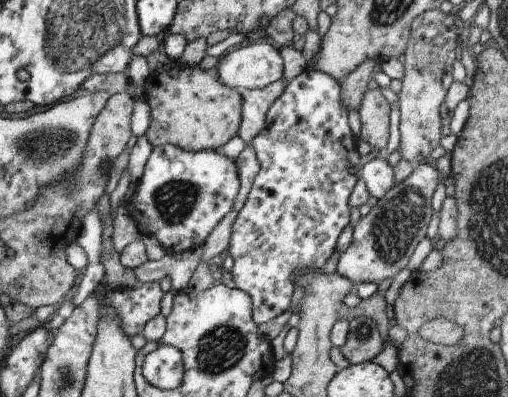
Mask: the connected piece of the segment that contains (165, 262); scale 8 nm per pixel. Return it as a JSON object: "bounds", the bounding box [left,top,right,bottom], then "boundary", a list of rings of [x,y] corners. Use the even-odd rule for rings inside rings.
{"bounds":[133,246,202,297],"boundary":[[[202,246],[181,253],[166,253],[164,258],[146,261],[138,268],[133,268],[134,276],[140,282],[160,282],[163,278],[170,279],[170,294],[174,297],[180,290],[188,289],[192,272],[201,261]]]}

